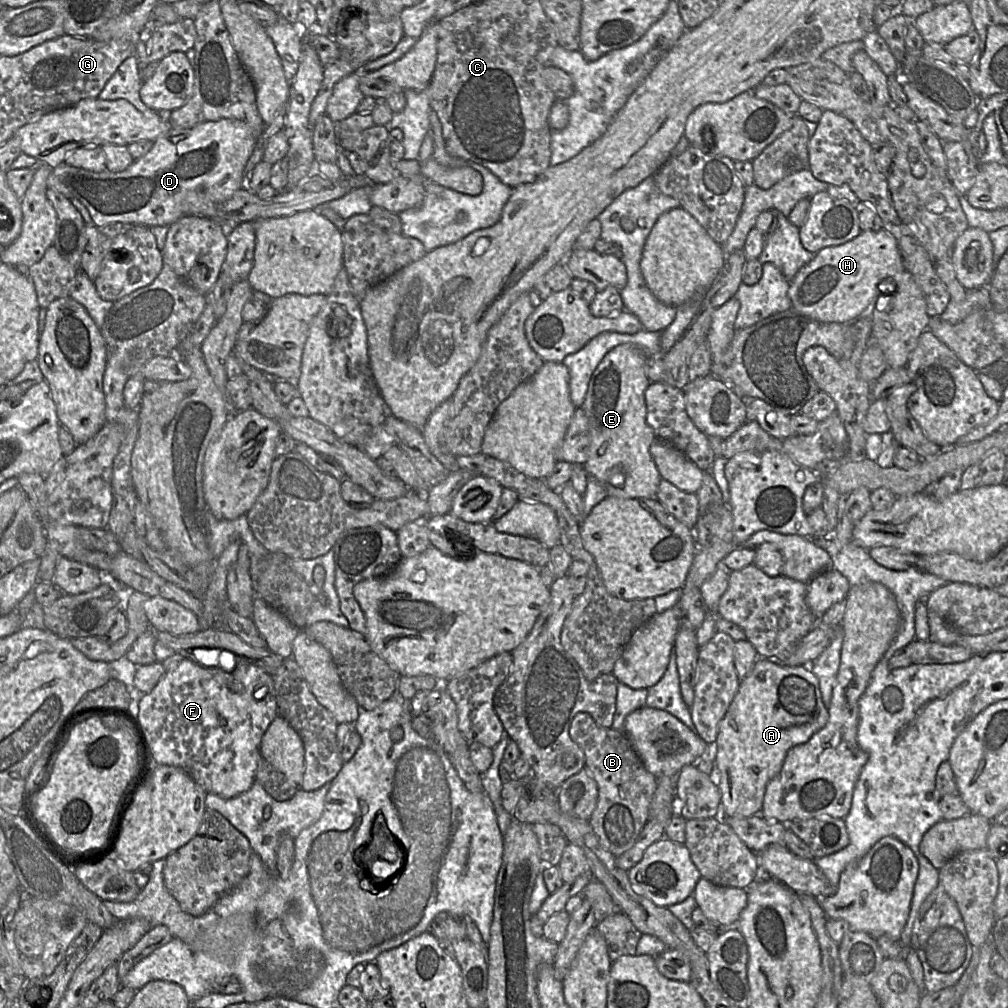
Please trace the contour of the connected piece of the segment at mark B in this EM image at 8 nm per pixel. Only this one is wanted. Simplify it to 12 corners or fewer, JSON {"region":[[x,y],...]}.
{"region":[[579,712],[569,734],[598,785],[590,824],[615,857],[648,822],[657,777],[624,730]]}

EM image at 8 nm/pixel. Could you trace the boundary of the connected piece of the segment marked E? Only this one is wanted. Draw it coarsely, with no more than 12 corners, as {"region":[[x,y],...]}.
{"region":[[614,347],[581,406],[588,475],[608,496],[656,498],[647,352]]}

